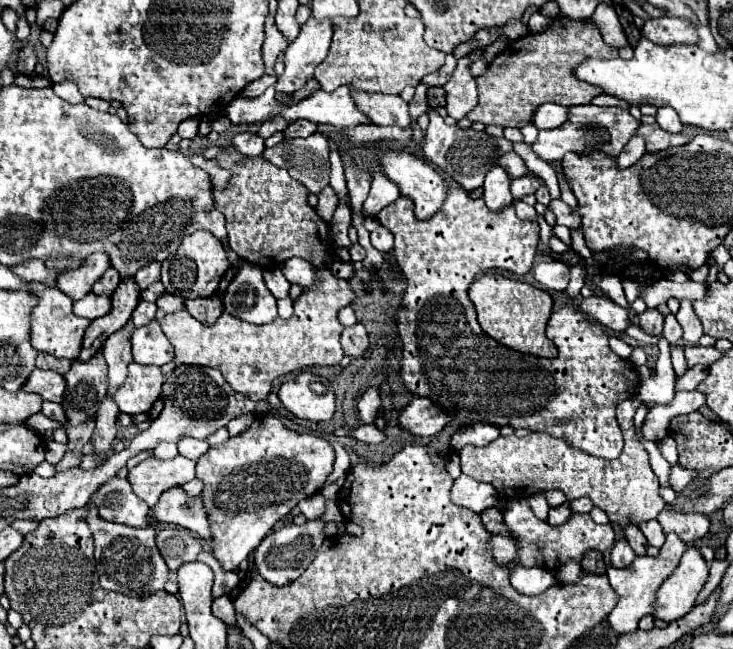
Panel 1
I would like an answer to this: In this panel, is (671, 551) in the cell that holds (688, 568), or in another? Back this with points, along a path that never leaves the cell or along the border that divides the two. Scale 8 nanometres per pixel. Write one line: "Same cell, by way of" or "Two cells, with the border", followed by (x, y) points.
Two cells, with the border (651, 615), (653, 599), (655, 599), (658, 588), (678, 567), (682, 554), (687, 549), (688, 544)

